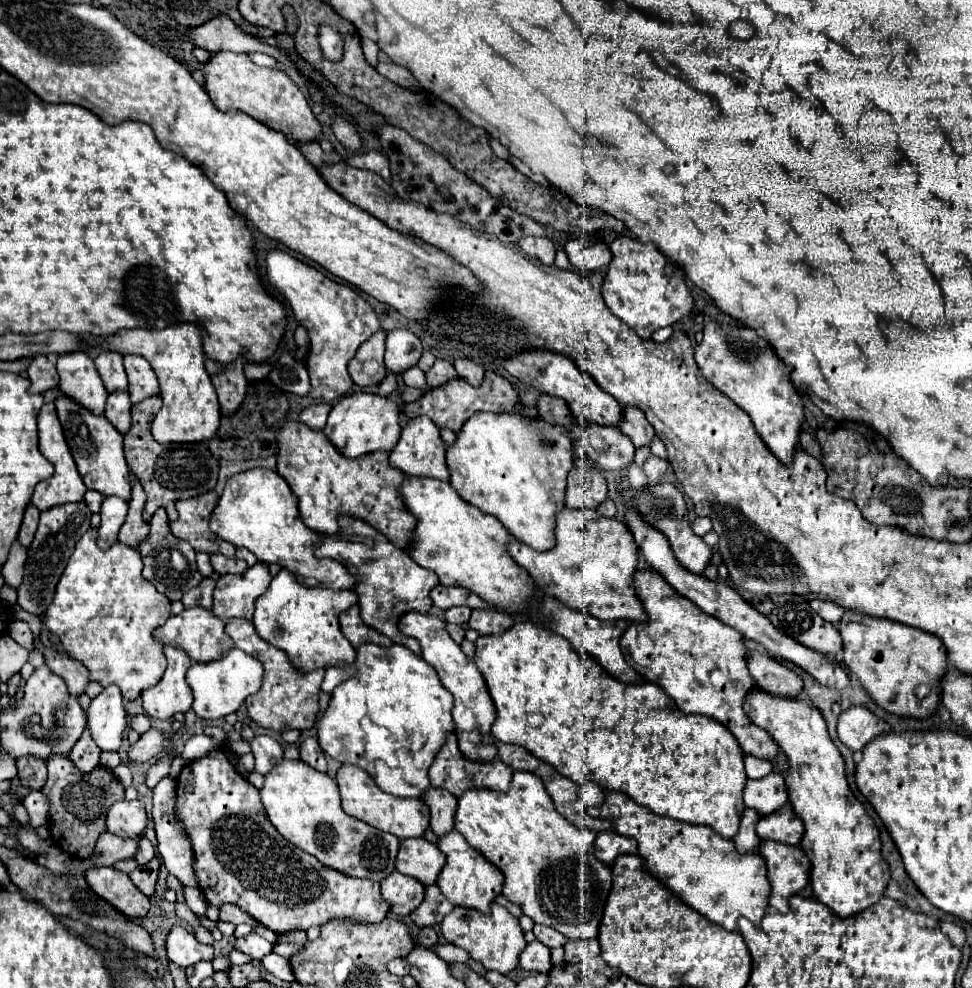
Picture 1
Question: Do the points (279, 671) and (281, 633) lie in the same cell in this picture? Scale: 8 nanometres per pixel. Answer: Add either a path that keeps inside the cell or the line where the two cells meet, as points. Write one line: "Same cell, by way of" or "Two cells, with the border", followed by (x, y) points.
Two cells, with the border (252, 621), (260, 638), (269, 642), (272, 646), (283, 650), (288, 655), (290, 664), (293, 664), (297, 671), (307, 674), (319, 669), (325, 669)

